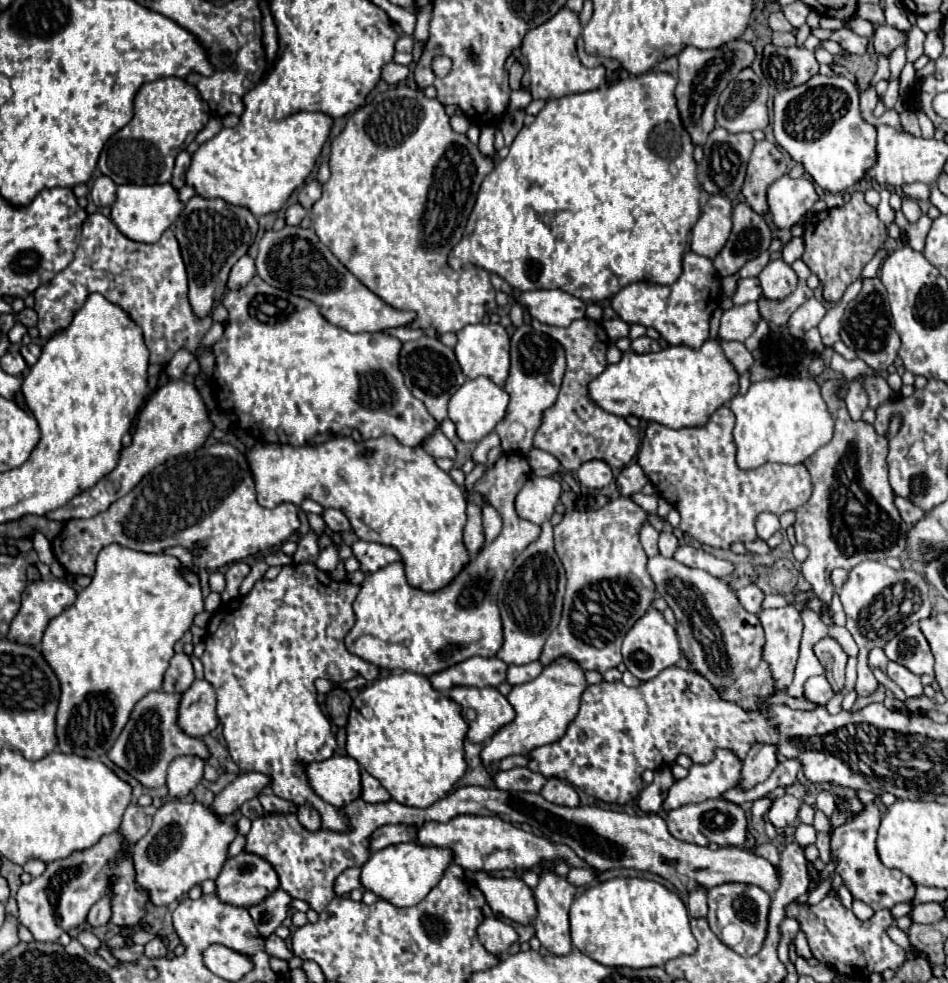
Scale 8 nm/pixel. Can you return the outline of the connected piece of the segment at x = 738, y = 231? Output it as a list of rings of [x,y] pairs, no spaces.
[[[739,203],[733,209],[733,231],[713,265],[721,277],[735,275],[747,261],[767,251],[771,241],[773,227],[747,203]]]

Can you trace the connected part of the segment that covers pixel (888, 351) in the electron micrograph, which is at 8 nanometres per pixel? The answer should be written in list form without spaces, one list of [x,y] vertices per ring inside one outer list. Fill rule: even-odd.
[[[865,279],[863,289],[857,295],[857,299],[845,307],[843,319],[841,319],[841,341],[857,353],[859,359],[863,359],[871,369],[885,371],[889,365],[893,365],[897,351],[901,347],[901,339],[895,331],[895,325],[891,321],[891,311],[887,303],[887,289],[883,287],[881,279]]]

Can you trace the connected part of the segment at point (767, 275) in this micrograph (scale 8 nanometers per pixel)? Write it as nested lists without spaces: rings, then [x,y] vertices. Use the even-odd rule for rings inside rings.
[[[781,259],[769,261],[769,265],[759,273],[763,295],[771,301],[783,301],[789,293],[795,291],[797,275],[795,271]]]

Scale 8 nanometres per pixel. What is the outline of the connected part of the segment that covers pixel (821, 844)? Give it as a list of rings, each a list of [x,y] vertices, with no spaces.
[[[818,832],[815,845],[819,850],[819,858],[827,864],[831,856],[829,834]]]

